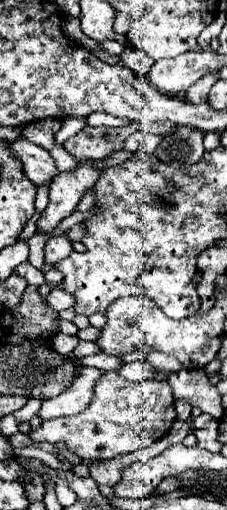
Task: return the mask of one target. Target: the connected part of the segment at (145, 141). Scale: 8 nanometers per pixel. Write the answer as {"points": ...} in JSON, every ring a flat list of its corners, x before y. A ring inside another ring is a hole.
{"points":[[139,130,139,132,131,134,131,136,125,140,125,150,129,150,129,152,143,150,143,152,147,152,147,154,153,154,161,140,163,140,163,136,157,136,157,134,149,134,149,132,141,132,141,130]]}

